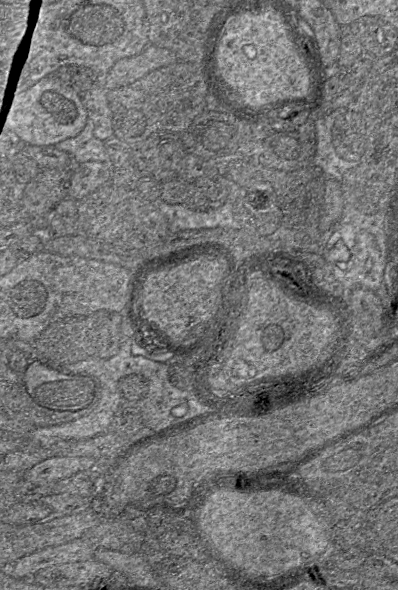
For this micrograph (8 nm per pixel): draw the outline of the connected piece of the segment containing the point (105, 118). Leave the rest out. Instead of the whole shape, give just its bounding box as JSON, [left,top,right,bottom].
[81,85,114,141]

